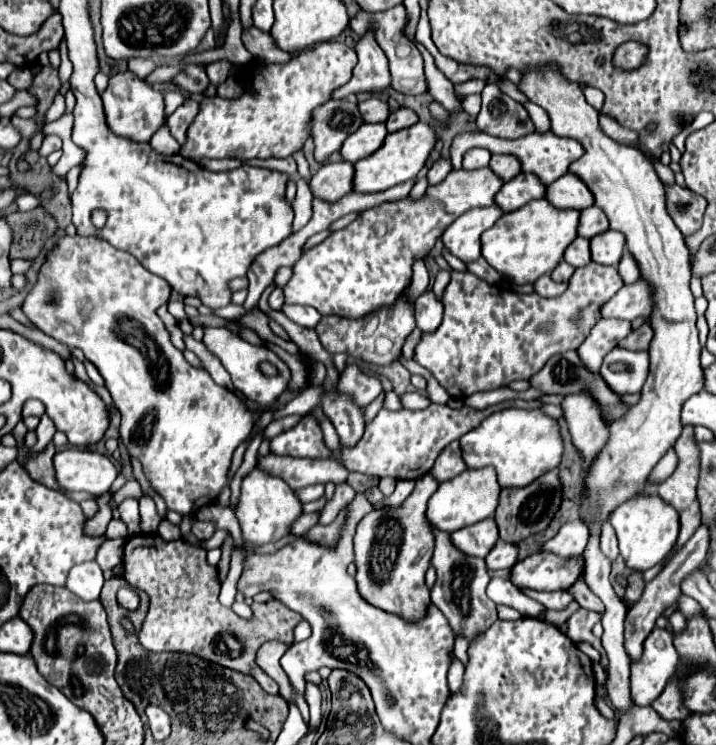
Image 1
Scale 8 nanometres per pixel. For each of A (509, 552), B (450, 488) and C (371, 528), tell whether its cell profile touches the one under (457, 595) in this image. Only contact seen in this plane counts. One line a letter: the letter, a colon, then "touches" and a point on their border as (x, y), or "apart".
A: touches (486, 566)
B: touches (441, 530)
C: touches (434, 546)

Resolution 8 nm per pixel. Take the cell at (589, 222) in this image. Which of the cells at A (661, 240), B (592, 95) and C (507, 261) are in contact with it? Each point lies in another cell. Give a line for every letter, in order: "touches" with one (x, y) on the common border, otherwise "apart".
A: touches (604, 213)
B: apart
C: touches (577, 223)

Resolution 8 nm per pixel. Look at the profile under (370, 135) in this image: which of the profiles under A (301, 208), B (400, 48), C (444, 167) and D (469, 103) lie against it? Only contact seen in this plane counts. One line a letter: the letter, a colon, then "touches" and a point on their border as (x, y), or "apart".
A: apart
B: apart
C: apart
D: apart

